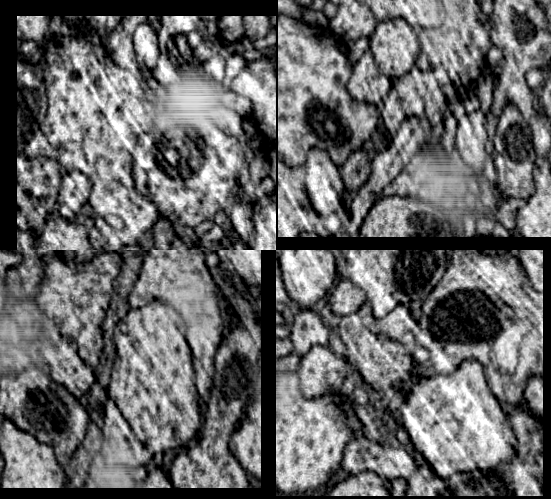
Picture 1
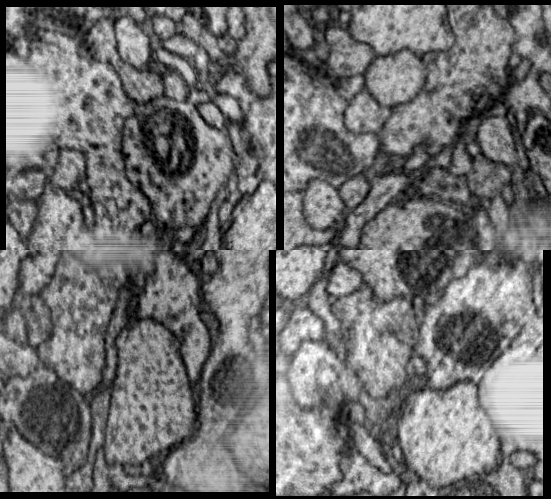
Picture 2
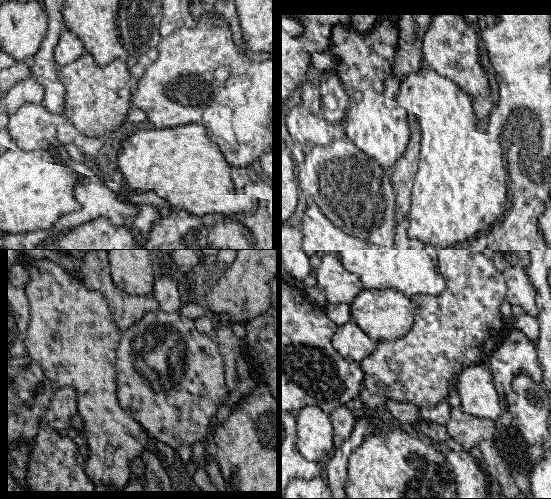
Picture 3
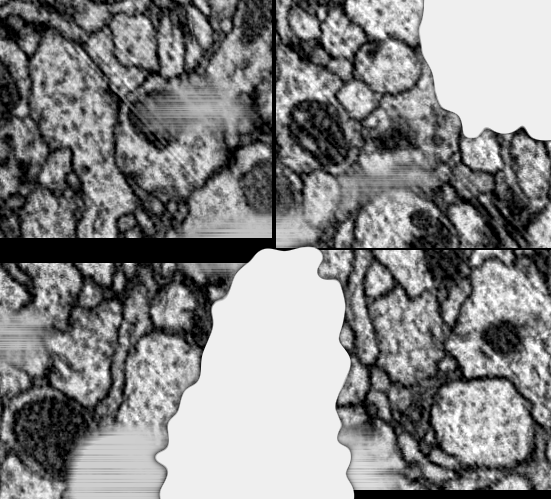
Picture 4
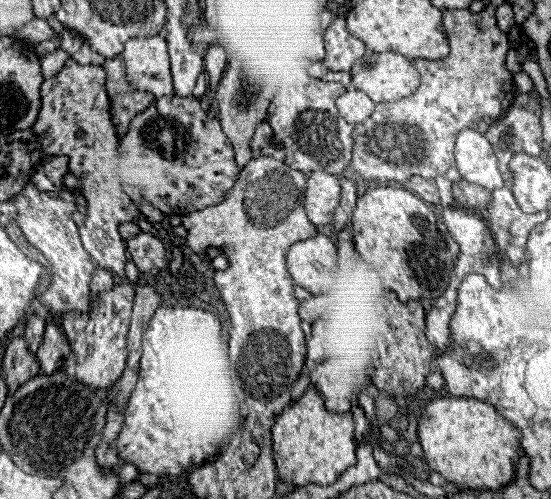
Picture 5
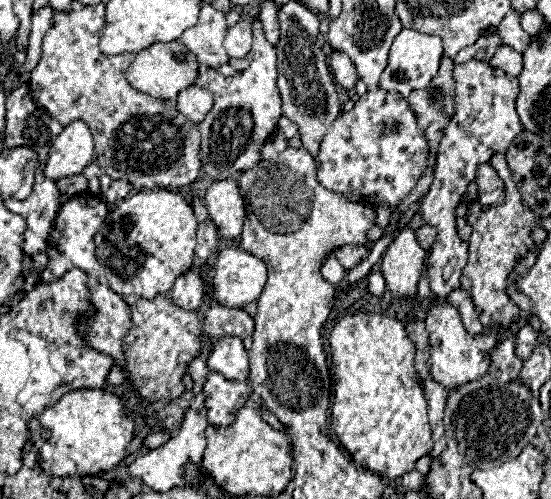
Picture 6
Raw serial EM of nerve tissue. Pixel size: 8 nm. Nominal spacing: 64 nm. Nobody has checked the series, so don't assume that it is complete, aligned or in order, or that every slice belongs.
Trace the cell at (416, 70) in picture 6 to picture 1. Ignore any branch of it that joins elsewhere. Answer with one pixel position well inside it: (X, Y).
(146, 42)

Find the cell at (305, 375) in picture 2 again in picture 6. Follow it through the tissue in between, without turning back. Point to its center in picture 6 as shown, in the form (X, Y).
(223, 397)

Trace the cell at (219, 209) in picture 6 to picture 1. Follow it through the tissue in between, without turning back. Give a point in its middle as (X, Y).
(325, 187)

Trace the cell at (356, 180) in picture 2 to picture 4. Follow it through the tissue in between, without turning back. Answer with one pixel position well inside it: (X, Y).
(351, 188)

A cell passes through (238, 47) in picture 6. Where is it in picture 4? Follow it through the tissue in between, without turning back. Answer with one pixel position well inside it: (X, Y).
(306, 28)

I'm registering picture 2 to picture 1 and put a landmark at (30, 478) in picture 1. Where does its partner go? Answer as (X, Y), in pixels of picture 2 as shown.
(35, 485)

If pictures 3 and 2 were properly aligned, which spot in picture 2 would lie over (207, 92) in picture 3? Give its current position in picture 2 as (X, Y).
(490, 349)

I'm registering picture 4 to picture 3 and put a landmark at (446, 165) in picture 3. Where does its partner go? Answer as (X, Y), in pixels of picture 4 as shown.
(147, 407)

